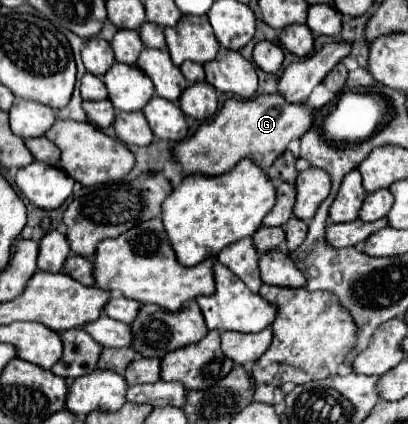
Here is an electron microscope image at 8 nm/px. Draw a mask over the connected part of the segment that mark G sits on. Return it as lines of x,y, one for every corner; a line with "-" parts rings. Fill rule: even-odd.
268,93
254,99
228,99
218,115
208,123
202,123
198,131
174,145
174,159
184,167
184,175
222,175
248,157
262,169
268,169
278,155
282,155
294,137
302,137
312,123
318,109
306,103
292,105
280,93

